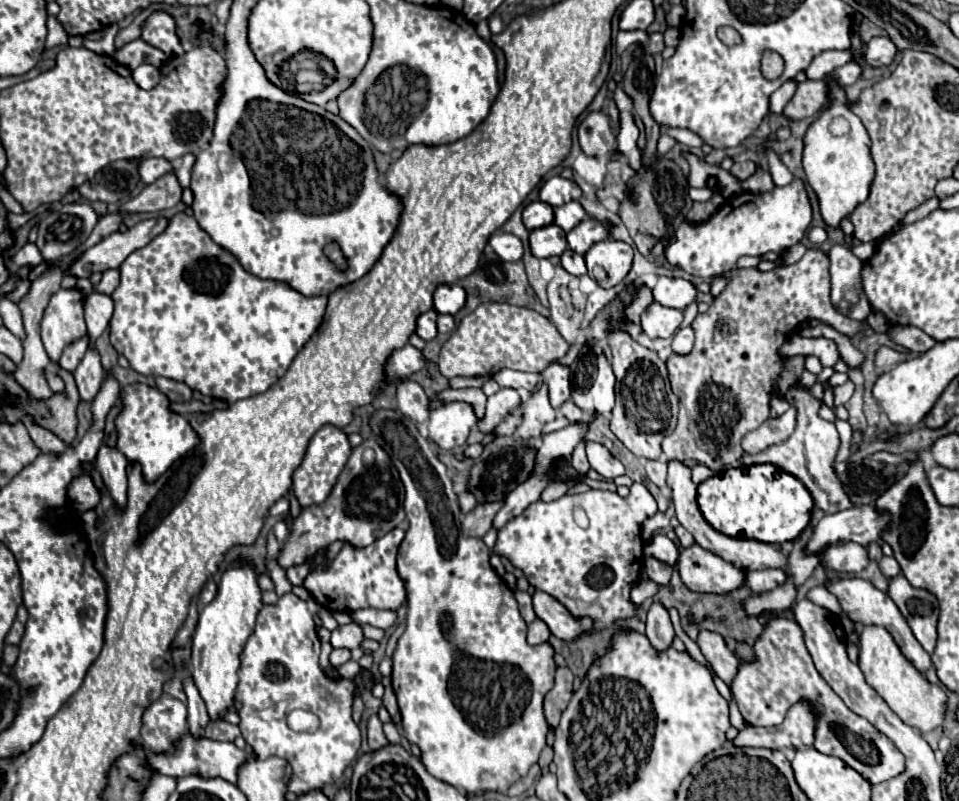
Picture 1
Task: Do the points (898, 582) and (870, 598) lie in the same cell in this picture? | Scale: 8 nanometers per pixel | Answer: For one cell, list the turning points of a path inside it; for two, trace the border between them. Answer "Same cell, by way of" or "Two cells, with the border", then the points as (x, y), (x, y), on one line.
Two cells, with the border (886, 592), (899, 608), (906, 624), (909, 624), (913, 635), (917, 638), (918, 644), (921, 644), (922, 648), (930, 654)

